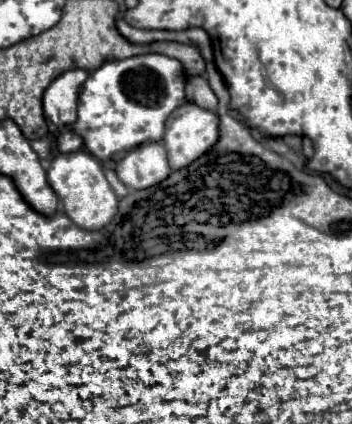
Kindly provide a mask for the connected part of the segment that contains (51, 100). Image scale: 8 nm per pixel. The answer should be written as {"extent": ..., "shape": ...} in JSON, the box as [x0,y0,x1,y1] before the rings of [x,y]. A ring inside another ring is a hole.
{"extent":[43,69,89,127],"shape":[[[73,69],[57,77],[47,87],[43,95],[43,109],[57,127],[65,127],[77,119],[77,101],[87,77],[89,73],[85,69]]]}

